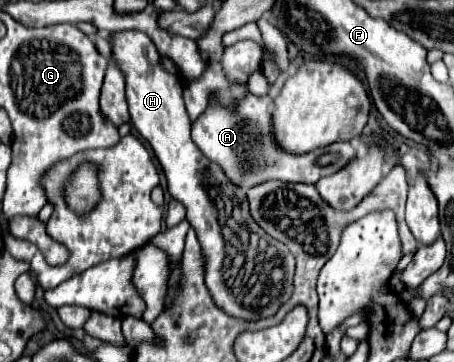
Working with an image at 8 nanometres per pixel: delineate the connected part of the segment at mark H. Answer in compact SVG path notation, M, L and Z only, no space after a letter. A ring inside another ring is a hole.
M125 30L121 34L115 34L113 36L113 60L125 72L125 78L127 78L127 102L129 102L131 122L137 128L137 132L151 144L159 164L163 166L163 172L167 178L167 190L171 198L185 206L187 210L185 220L197 232L197 238L203 250L203 262L205 262L205 284L207 284L207 290L215 306L219 306L219 310L223 310L225 314L231 314L233 318L243 318L243 320L275 316L279 306L291 298L295 256L291 256L287 246L283 246L281 242L271 238L261 226L257 226L257 222L249 214L245 190L235 186L223 174L223 168L219 168L219 164L209 162L197 150L195 142L191 140L191 120L183 104L181 80L179 76L173 76L159 66L161 54L157 52L151 38L137 30ZM223 224L235 224L231 228L225 228L229 236L223 234Z

